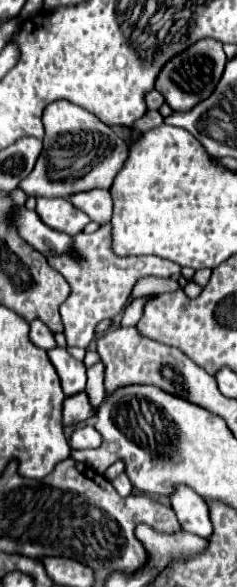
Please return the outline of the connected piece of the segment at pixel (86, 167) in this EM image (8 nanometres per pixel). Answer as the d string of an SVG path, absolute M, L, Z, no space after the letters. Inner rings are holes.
M69 100L51 102L43 112L45 138L43 152L33 172L19 184L27 196L63 196L93 188L111 188L113 178L119 174L127 160L129 146L109 126Z

